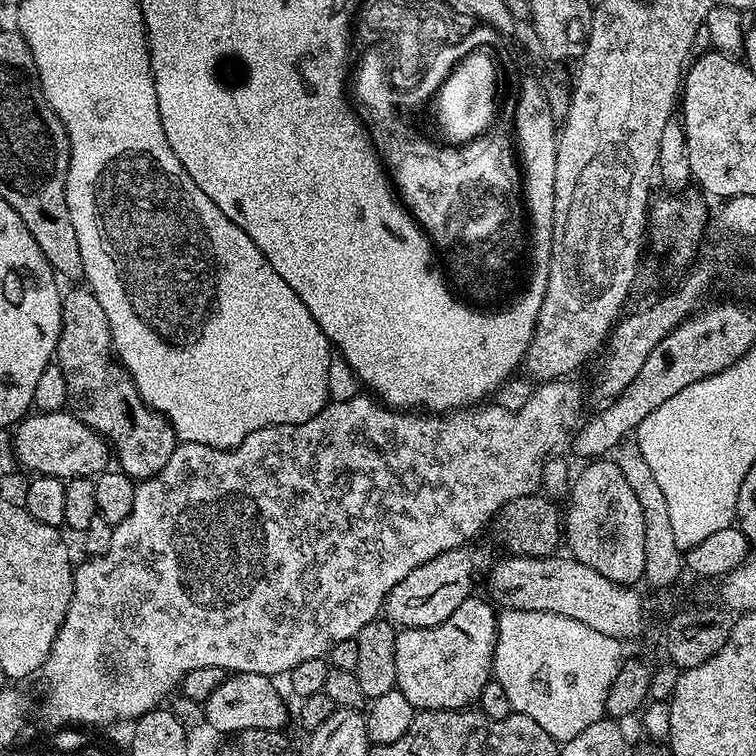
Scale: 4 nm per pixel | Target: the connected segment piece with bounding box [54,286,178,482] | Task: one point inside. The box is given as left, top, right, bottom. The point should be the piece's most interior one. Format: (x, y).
(101, 394)

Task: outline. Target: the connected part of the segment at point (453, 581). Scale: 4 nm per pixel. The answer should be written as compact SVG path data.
M461 546L430 558L430 562L422 562L390 594L384 599L383 615L400 628L429 628L438 626L438 622L446 622L462 602L473 595L476 579L485 575L489 567L488 552L484 548Z

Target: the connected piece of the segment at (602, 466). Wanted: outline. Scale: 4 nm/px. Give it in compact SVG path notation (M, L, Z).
M597 459L596 480L581 482L580 513L567 517L566 546L573 560L598 570L598 574L606 574L614 582L632 586L643 577L646 566L642 506L638 506L638 498L634 498L634 490L630 490L619 463L610 461Z

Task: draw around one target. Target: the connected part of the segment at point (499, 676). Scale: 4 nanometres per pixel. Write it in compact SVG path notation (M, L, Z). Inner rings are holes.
M504 610L498 616L492 670L494 679L502 682L502 690L506 690L513 712L521 712L526 714L526 718L534 718L534 722L538 722L538 726L542 726L542 730L546 730L552 740L563 742L582 734L586 726L605 719L608 687L612 685L614 678L618 678L622 663L620 648L621 641L606 634L598 634L598 630L590 630L590 626L574 622L574 618L562 618L549 612Z

